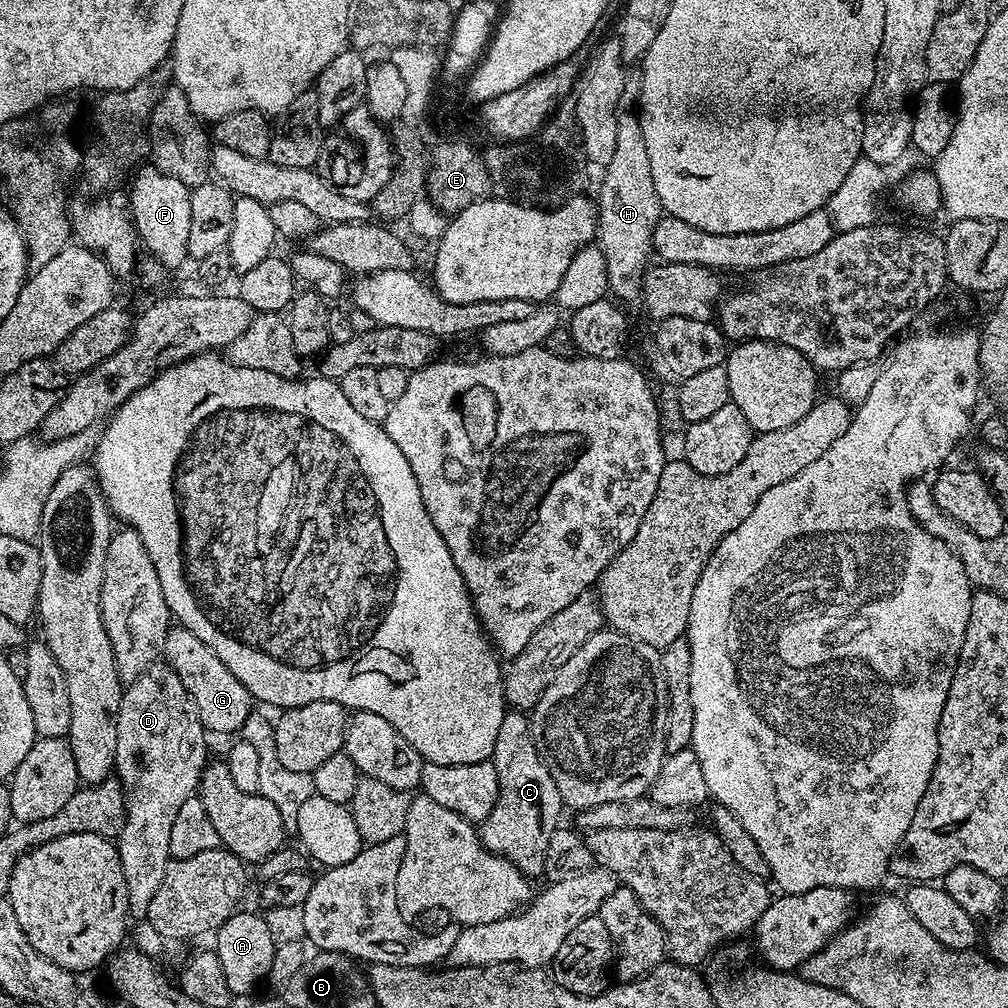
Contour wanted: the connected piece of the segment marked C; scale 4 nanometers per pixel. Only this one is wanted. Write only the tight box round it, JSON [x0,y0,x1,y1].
[479,711,562,877]

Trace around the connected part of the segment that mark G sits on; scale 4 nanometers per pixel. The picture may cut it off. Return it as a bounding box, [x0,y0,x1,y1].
[162,626,254,733]

